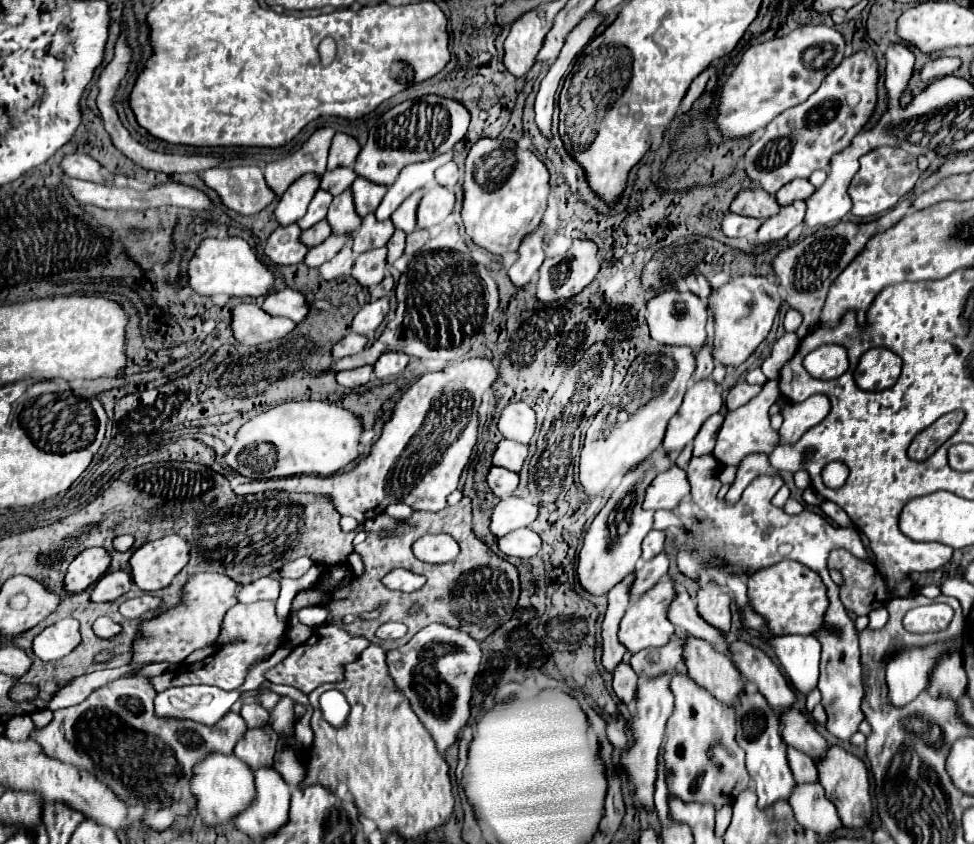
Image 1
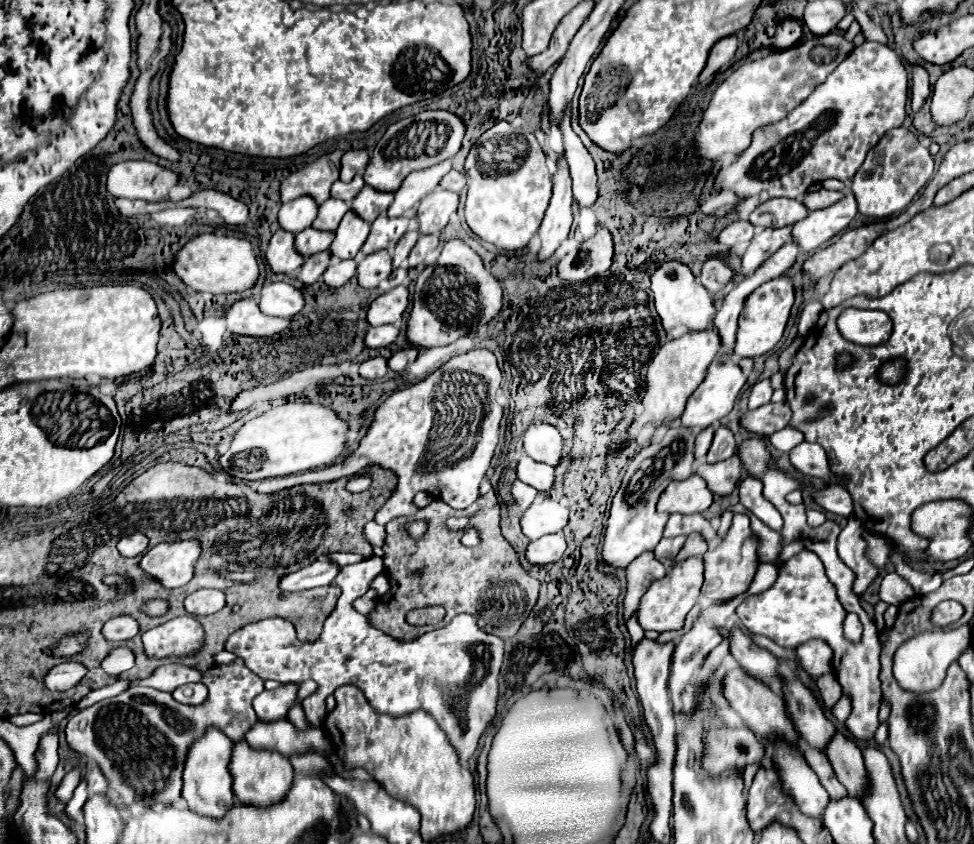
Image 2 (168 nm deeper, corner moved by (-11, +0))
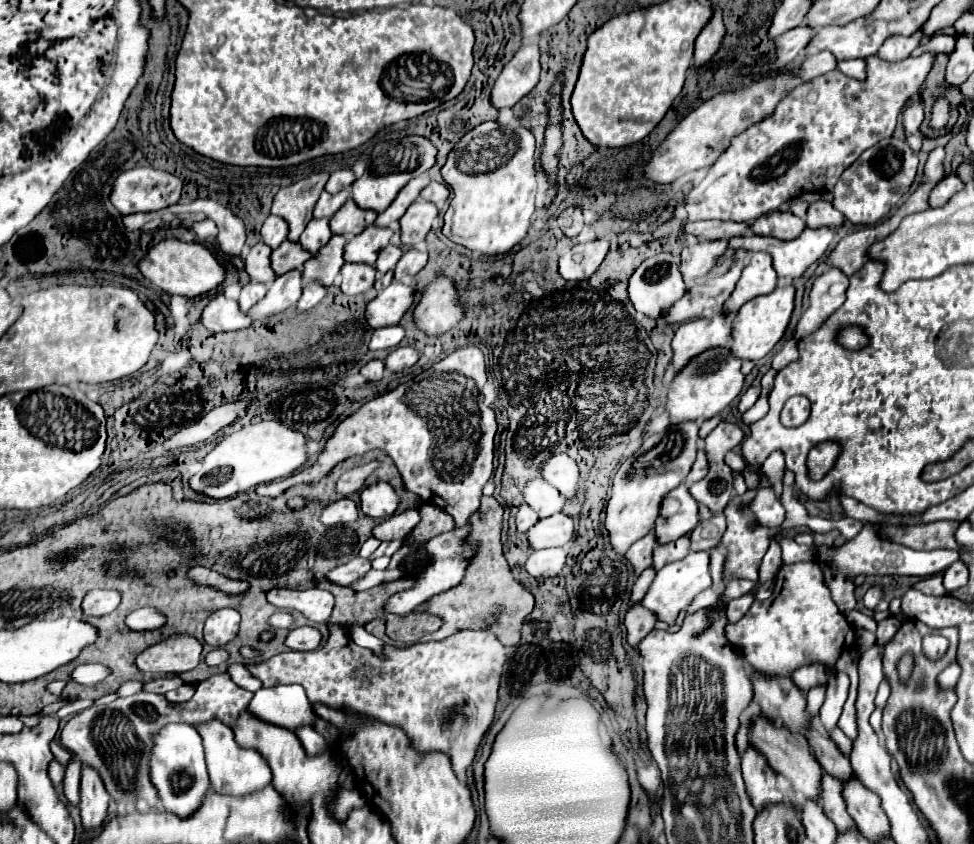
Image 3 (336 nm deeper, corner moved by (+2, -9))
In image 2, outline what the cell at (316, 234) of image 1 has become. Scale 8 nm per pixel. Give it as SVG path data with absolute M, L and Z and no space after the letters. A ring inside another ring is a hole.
M308 227L296 235L296 251L310 257L314 253L328 249L332 239L334 239L334 231L318 231L314 227Z

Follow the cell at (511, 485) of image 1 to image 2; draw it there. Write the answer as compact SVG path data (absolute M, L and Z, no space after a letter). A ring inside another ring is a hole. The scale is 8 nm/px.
M514 479L514 483L512 483L512 497L514 497L516 505L518 505L522 511L534 501L536 493L538 493L538 491L536 491L534 487L528 487L526 483L520 483L520 479Z

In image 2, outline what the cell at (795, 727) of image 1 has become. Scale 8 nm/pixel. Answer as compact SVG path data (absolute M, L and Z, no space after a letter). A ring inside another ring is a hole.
M836 733L826 751L824 751L834 767L836 777L848 789L848 795L860 797L866 791L866 769L862 763L862 751L854 745L852 739Z

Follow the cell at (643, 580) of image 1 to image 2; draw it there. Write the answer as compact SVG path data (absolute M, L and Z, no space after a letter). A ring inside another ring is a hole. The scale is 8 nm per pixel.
M692 533L692 535L686 539L684 547L680 549L680 555L676 555L676 559L672 559L672 563L684 561L684 559L688 559L688 557L694 557L694 555L700 555L700 553L704 553L706 549L708 549L706 541L704 541L704 539L702 539L698 533Z

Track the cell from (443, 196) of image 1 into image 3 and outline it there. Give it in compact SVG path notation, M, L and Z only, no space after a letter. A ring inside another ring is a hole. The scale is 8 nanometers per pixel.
M413 202L401 218L401 242L405 246L413 246L413 244L425 240L437 214L439 214L439 210L435 204Z

